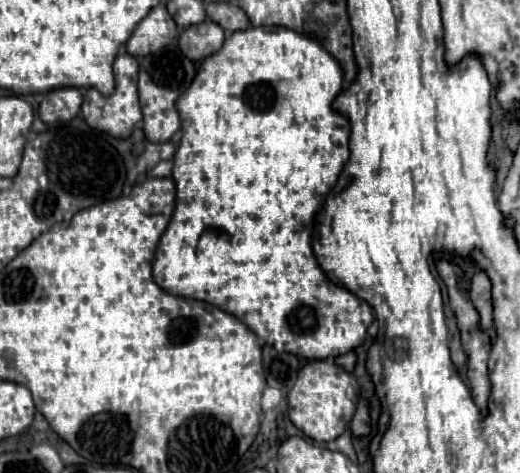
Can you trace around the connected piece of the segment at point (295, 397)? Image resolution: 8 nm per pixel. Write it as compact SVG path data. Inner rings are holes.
M309 361L301 367L293 389L289 391L289 419L297 429L301 429L307 437L315 441L331 441L337 439L345 427L345 405L347 405L347 387L349 387L349 373L327 361Z

